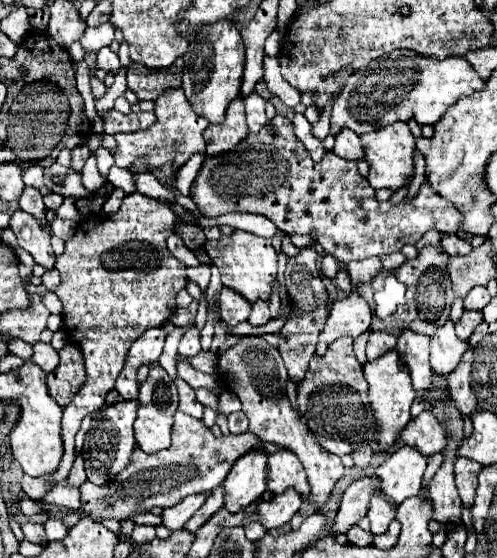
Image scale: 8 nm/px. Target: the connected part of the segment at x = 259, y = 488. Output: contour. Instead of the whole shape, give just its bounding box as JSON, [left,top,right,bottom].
[224,452,266,512]

